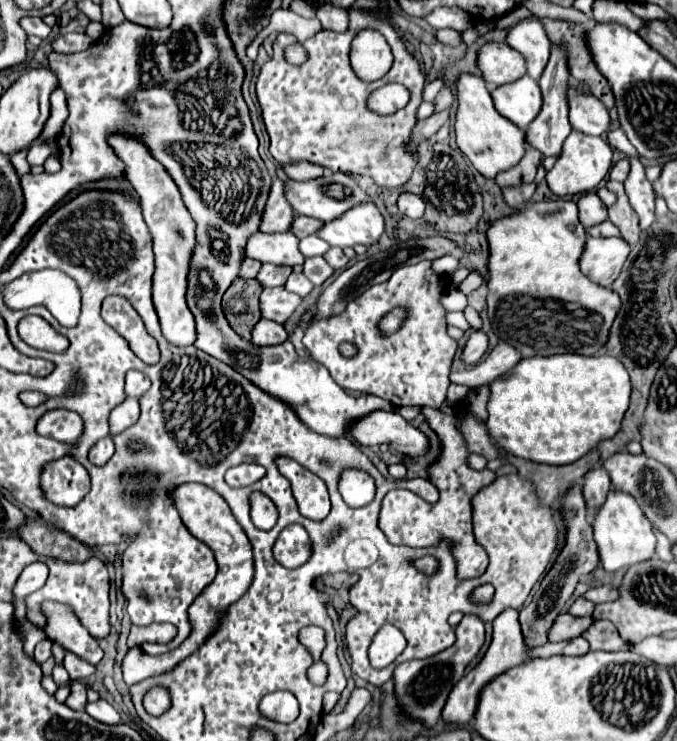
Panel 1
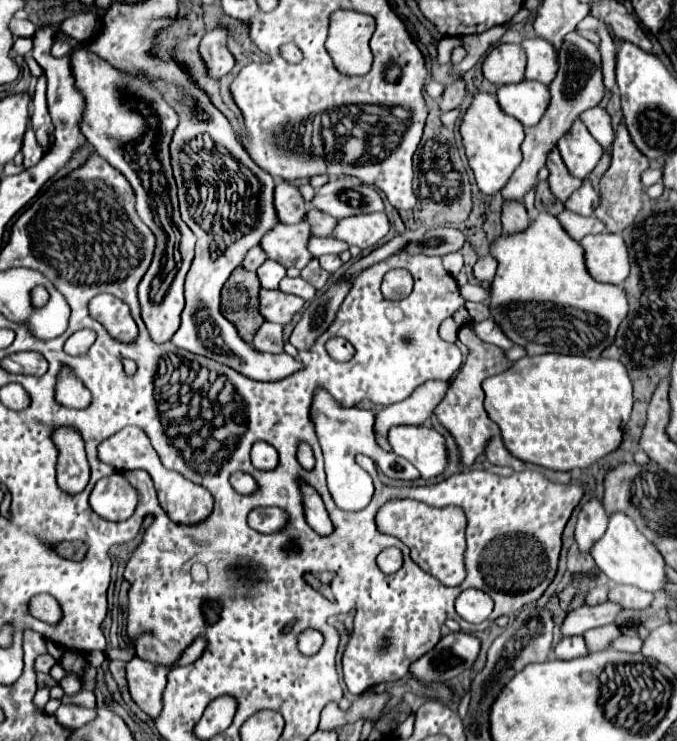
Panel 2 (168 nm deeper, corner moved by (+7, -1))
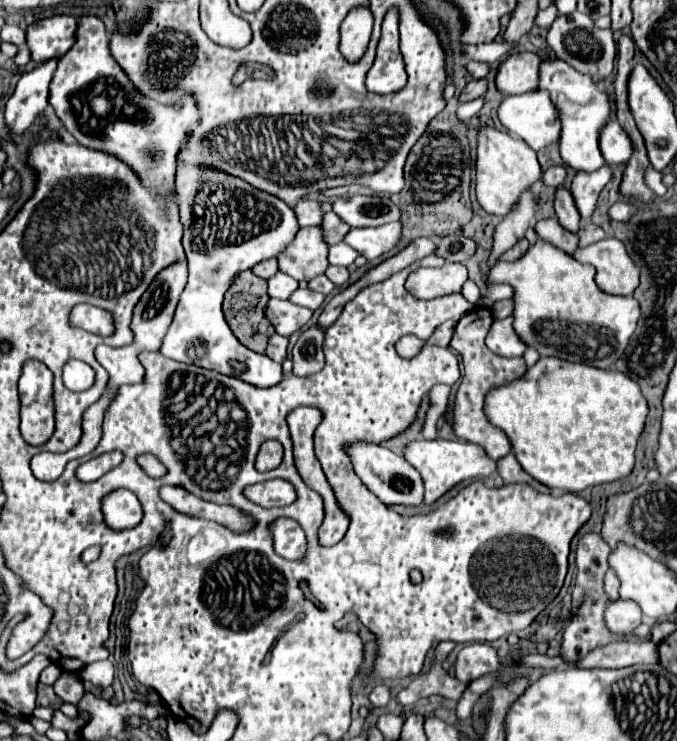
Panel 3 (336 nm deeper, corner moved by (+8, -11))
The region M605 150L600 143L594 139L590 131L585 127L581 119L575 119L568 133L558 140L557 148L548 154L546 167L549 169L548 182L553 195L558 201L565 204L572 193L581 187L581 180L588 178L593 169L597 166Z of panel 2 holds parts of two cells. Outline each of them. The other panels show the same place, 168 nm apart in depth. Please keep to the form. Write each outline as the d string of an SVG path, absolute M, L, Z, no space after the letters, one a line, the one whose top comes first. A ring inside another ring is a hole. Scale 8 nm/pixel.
M579 118L572 123L568 133L558 140L557 149L570 175L580 180L588 178L605 153Z
M557 148L548 154L546 167L550 173L547 180L552 194L556 196L558 201L565 204L565 201L568 201L572 193L575 193L581 187L581 180L570 175Z

